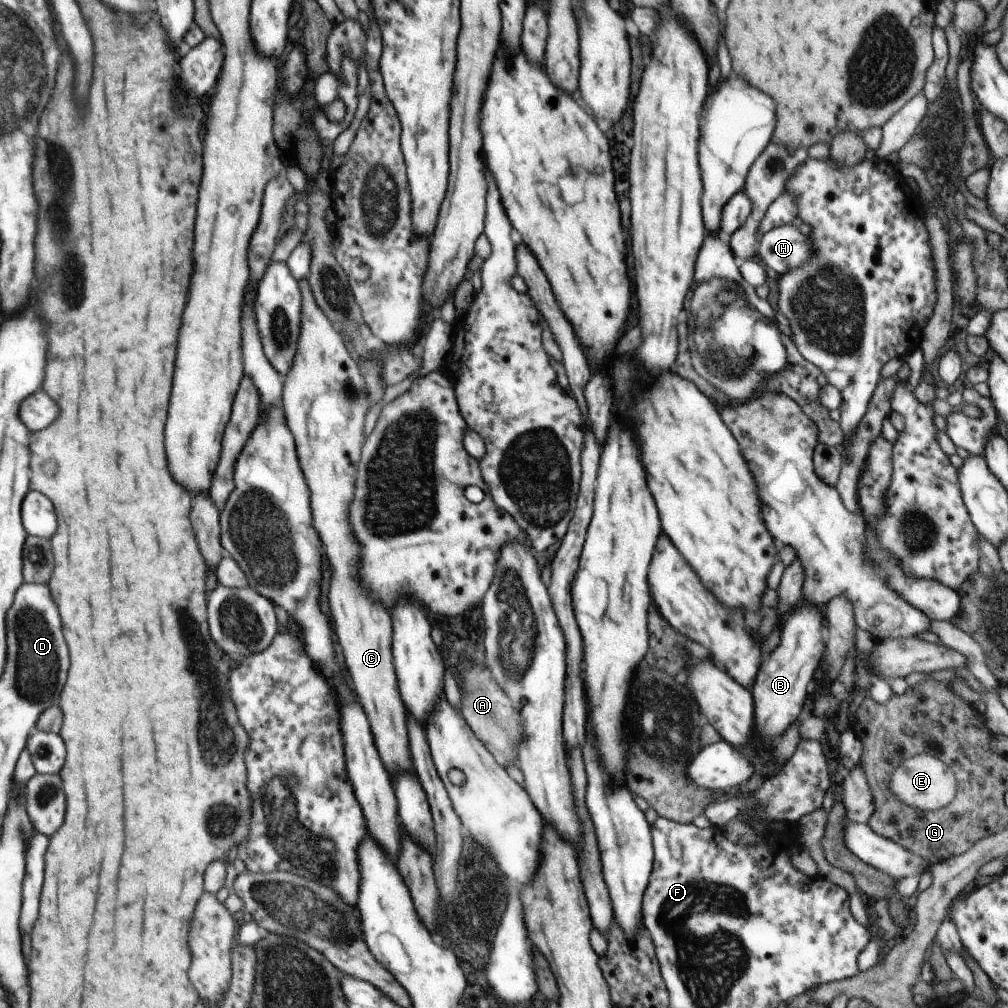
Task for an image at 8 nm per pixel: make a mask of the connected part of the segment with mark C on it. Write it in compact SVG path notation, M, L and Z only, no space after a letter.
M300 279L299 287L302 293L300 332L293 363L284 380L282 404L311 492L314 528L324 542L324 550L332 566L328 598L336 628L334 632L342 644L354 692L368 716L384 768L390 776L396 776L398 772L414 774L411 750L408 750L407 710L398 694L392 664L393 624L388 612L376 600L370 600L358 586L358 544L348 526L348 504L354 496L354 474L361 457L364 416L370 408L365 380L359 364L346 349L342 336L318 306L308 279Z

